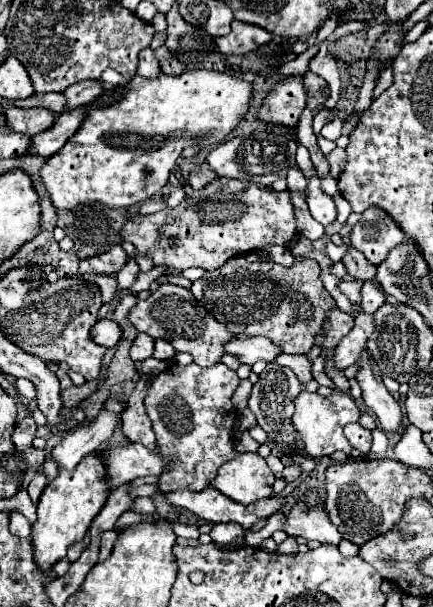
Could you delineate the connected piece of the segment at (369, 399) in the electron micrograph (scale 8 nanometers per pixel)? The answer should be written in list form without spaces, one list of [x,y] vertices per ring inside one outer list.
[[[363,354],[363,358],[357,362],[361,370],[357,372],[357,382],[363,390],[363,402],[375,412],[381,428],[385,432],[399,432],[405,428],[405,412],[401,404],[391,396],[391,392],[381,382],[381,376],[373,376],[369,366],[369,354]]]

